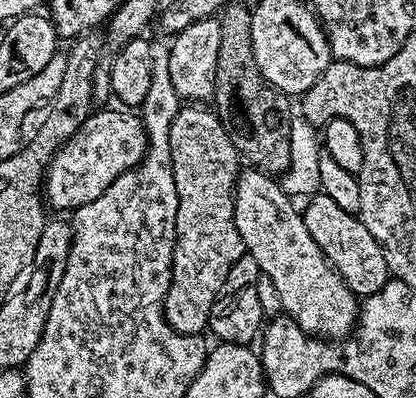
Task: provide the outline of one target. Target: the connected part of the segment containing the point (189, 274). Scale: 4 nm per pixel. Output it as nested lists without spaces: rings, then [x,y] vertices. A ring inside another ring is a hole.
[[[184,106],[180,112],[172,119],[170,126],[170,146],[172,147],[172,173],[174,174],[174,186],[178,190],[178,218],[176,219],[176,241],[174,242],[174,258],[172,259],[172,281],[170,290],[164,299],[164,317],[166,322],[176,332],[184,336],[199,336],[207,329],[210,310],[222,290],[222,282],[226,282],[226,274],[230,274],[230,266],[238,262],[238,258],[246,255],[246,249],[242,242],[242,234],[238,234],[238,226],[234,222],[234,210],[236,209],[236,177],[242,171],[242,157],[237,152],[230,134],[224,129],[224,124],[215,111],[208,106]]]

